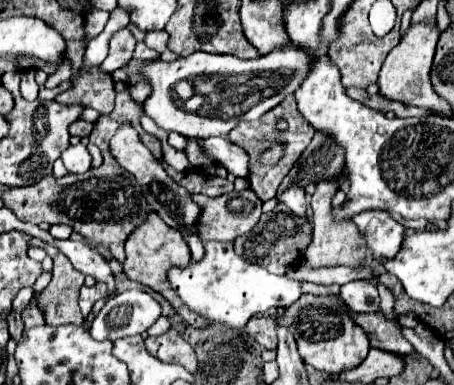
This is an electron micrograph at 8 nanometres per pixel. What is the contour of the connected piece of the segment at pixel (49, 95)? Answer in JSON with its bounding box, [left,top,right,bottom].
[38,80,72,100]

